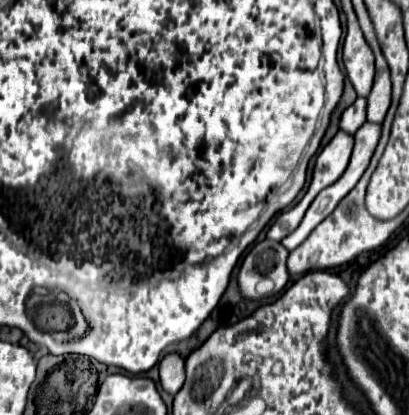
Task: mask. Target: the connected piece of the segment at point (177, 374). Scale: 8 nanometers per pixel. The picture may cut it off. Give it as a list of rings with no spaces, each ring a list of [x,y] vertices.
[[[170,352],[160,362],[160,386],[168,394],[176,394],[184,384],[184,358],[178,352]]]

